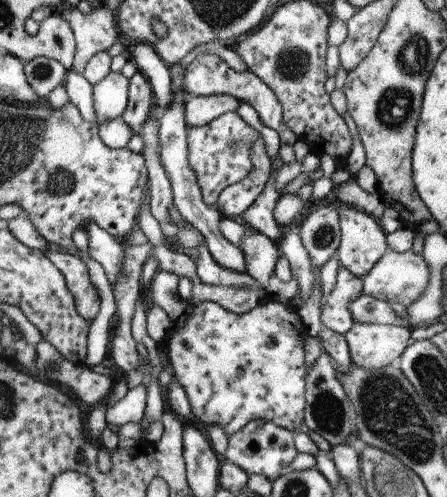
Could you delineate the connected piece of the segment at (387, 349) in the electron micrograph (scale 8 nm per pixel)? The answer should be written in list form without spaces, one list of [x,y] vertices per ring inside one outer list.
[[[355,322],[355,326],[347,334],[347,342],[355,366],[381,370],[391,364],[399,364],[401,356],[413,344],[411,334],[413,330],[409,326]]]

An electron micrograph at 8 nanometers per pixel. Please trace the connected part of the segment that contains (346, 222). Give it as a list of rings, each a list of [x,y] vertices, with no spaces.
[[[341,206],[341,226],[343,226],[343,244],[337,254],[339,264],[359,278],[369,276],[377,268],[377,264],[383,260],[383,256],[391,250],[387,232],[383,230],[377,218],[353,206]]]

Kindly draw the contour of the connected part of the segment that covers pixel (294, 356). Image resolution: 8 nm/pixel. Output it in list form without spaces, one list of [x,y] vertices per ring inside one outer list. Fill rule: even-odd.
[[[269,298],[267,302],[263,302],[261,306],[257,306],[255,310],[251,310],[249,314],[243,314],[243,316],[237,316],[235,312],[229,312],[225,310],[221,304],[217,302],[205,302],[205,304],[197,304],[197,310],[189,316],[187,324],[181,328],[181,330],[173,330],[169,334],[167,340],[167,350],[169,350],[169,362],[175,370],[175,378],[177,382],[185,388],[187,396],[189,396],[189,402],[193,406],[193,414],[195,418],[199,420],[201,426],[223,426],[223,430],[229,434],[229,436],[235,436],[239,432],[243,432],[243,428],[247,428],[251,424],[251,420],[259,420],[259,418],[265,418],[265,420],[271,420],[291,432],[299,432],[299,426],[301,422],[307,418],[307,376],[309,376],[309,366],[307,366],[307,350],[305,350],[305,340],[307,340],[307,328],[303,324],[303,318],[301,314],[297,312],[295,306],[287,306],[285,302],[277,302],[273,298]]]

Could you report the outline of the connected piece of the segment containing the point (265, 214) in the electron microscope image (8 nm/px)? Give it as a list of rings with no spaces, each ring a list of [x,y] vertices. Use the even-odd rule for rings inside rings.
[[[271,164],[271,176],[265,184],[265,188],[261,190],[259,198],[251,204],[251,208],[247,212],[241,214],[241,218],[251,224],[253,230],[257,230],[259,234],[267,236],[269,240],[275,240],[275,242],[281,242],[285,230],[279,228],[275,216],[273,216],[273,210],[277,206],[277,200],[281,198],[275,190],[275,178],[277,178],[277,172],[279,170],[273,170],[273,164]]]

